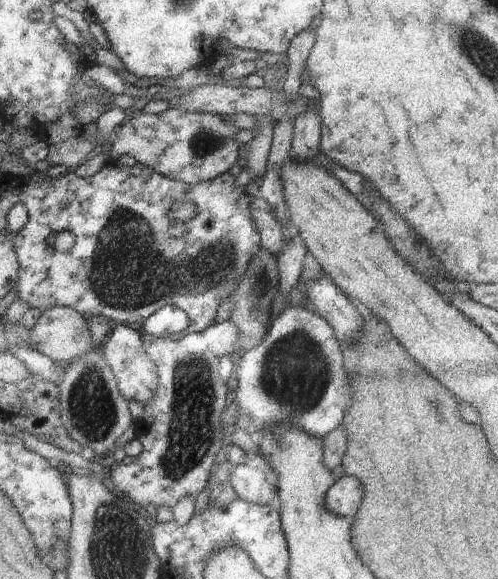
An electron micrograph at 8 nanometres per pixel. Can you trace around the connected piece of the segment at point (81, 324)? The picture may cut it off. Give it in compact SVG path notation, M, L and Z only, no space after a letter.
M55 306L43 311L37 323L30 330L31 345L54 362L73 363L88 354L94 345L94 333L87 318L78 309L71 306Z

